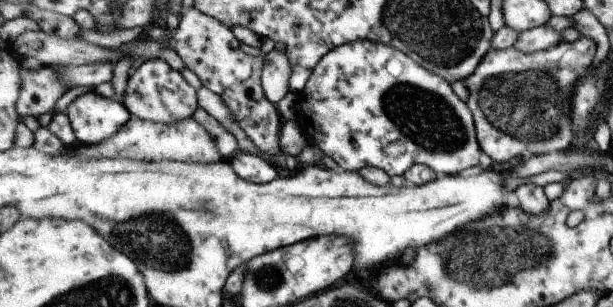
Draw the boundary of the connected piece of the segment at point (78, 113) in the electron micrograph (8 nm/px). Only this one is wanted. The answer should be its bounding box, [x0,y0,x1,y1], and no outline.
[66,89,133,146]

